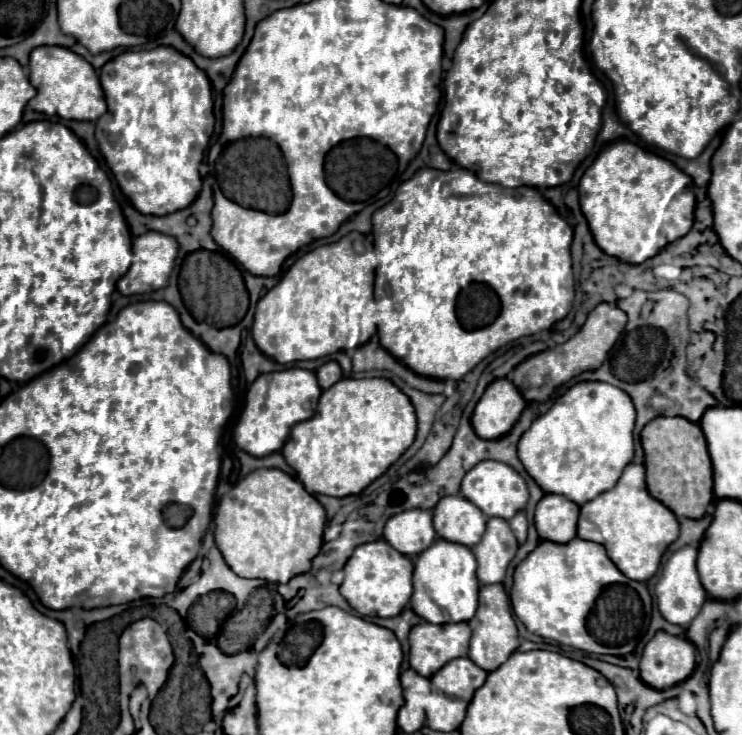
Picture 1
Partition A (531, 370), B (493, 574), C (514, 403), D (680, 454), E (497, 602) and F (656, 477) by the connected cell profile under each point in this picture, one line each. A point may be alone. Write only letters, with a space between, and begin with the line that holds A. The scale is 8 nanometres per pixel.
A
B
C
D F
E

